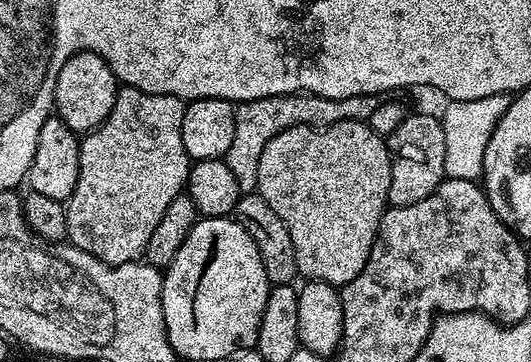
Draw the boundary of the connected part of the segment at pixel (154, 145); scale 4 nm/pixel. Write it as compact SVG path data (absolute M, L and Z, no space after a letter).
M123 86L120 89L107 119L96 130L86 131L79 143L79 179L77 180L77 188L73 188L71 197L65 203L67 208L67 242L70 245L76 246L79 250L89 252L97 260L101 260L110 266L137 262L146 255L149 239L153 237L153 232L157 228L161 216L165 216L165 208L169 208L169 204L173 204L173 200L178 194L184 193L187 185L187 173L191 171L192 161L185 152L185 143L181 141L181 120L184 116L185 102L182 98L169 96L168 94L141 92L132 86Z

